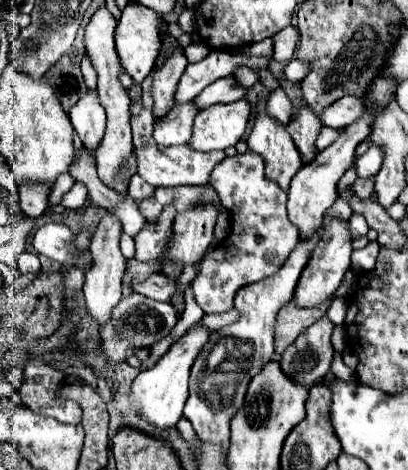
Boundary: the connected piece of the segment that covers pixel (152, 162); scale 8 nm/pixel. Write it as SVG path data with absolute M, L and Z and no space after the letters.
M147 76L143 82L143 106L145 108L139 116L135 116L131 120L133 146L135 146L135 152L139 152L137 174L143 176L155 188L159 188L159 186L183 186L183 184L195 184L195 186L209 184L211 170L215 168L217 162L221 162L225 158L225 152L195 152L187 146L163 148L159 144L155 144L155 140L153 140L153 114L149 112L153 106L153 98L149 94L149 88L151 88L151 76Z

